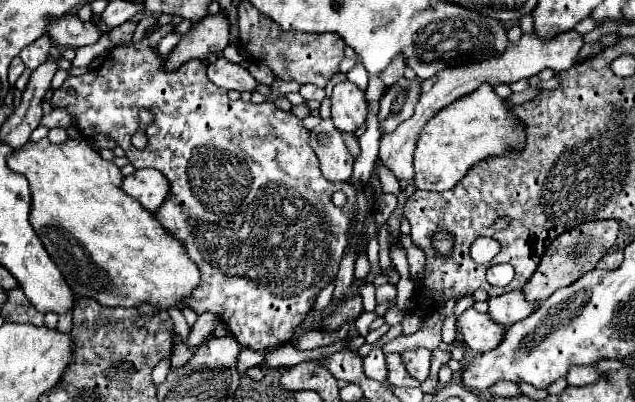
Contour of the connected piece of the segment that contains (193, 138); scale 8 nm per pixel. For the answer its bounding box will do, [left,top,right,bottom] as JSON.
[51,26,377,350]

